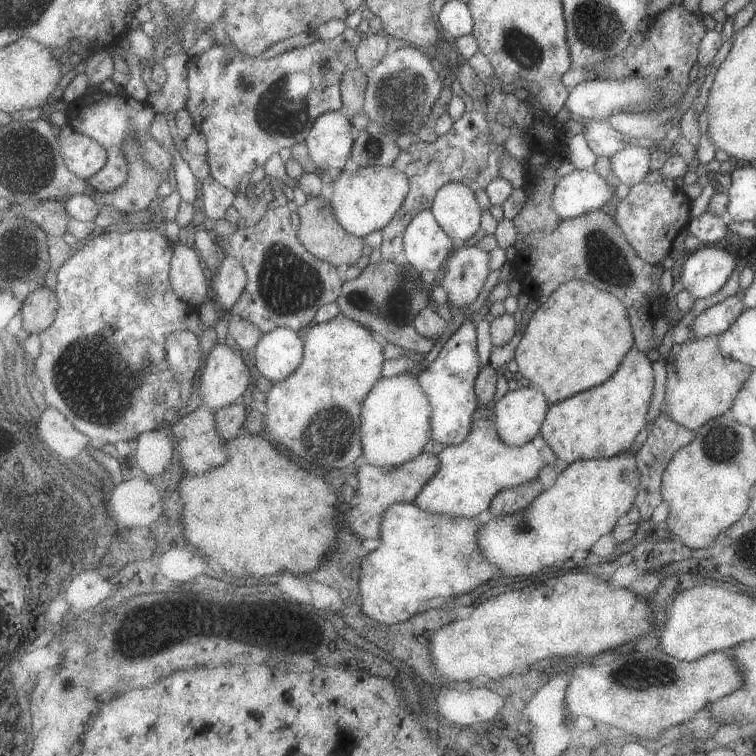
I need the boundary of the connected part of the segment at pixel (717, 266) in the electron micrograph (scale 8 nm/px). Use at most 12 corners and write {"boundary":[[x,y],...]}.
{"boundary":[[717,245],[688,253],[681,266],[682,289],[693,298],[717,292],[735,257]]}

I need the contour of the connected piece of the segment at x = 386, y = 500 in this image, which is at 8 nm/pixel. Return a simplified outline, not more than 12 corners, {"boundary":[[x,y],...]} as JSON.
{"boundary":[[439,455],[380,467],[362,461],[355,506],[345,507],[360,540],[382,538],[384,514],[415,503],[439,472]]}

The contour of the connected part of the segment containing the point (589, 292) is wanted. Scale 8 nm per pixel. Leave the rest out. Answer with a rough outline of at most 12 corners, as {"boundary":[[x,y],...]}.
{"boundary":[[587,281],[531,316],[514,366],[552,405],[609,380],[626,305]]}

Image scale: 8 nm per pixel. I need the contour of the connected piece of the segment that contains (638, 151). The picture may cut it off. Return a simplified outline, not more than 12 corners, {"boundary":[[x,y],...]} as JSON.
{"boundary":[[648,144],[627,145],[609,157],[629,187],[651,172]]}

